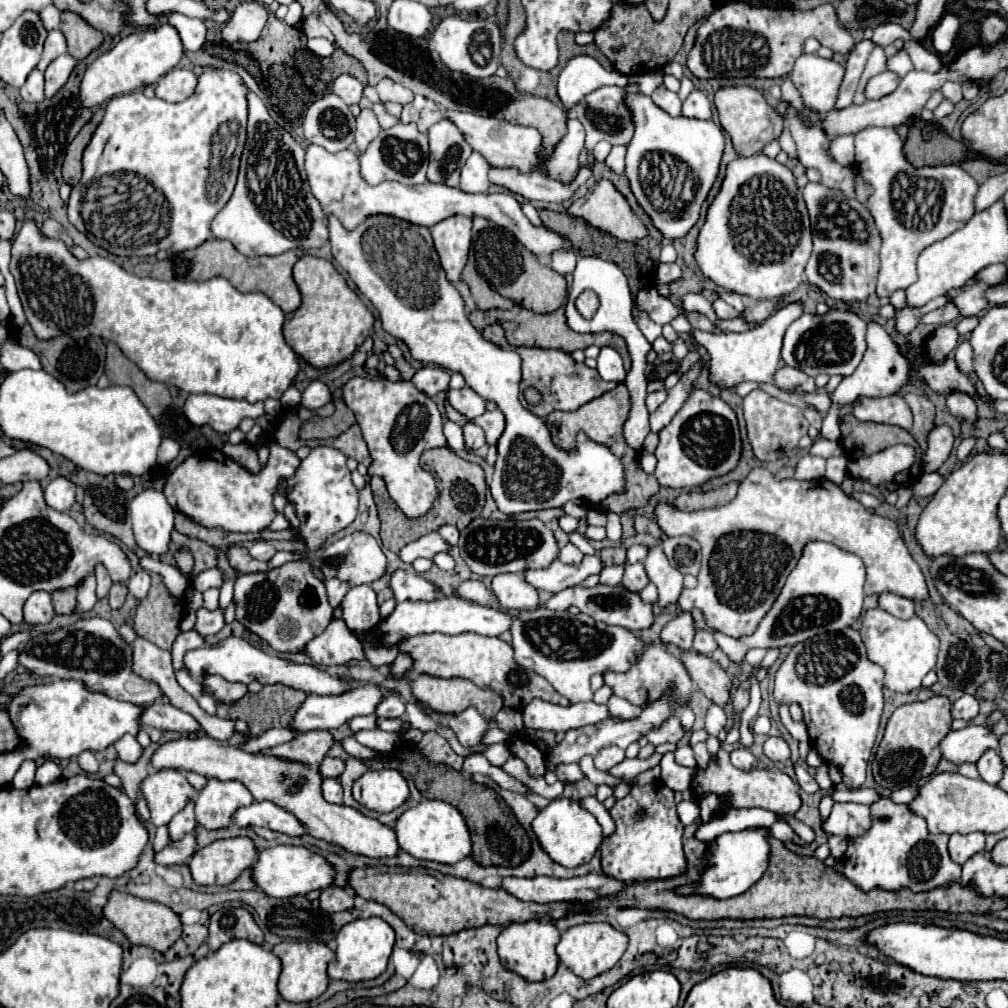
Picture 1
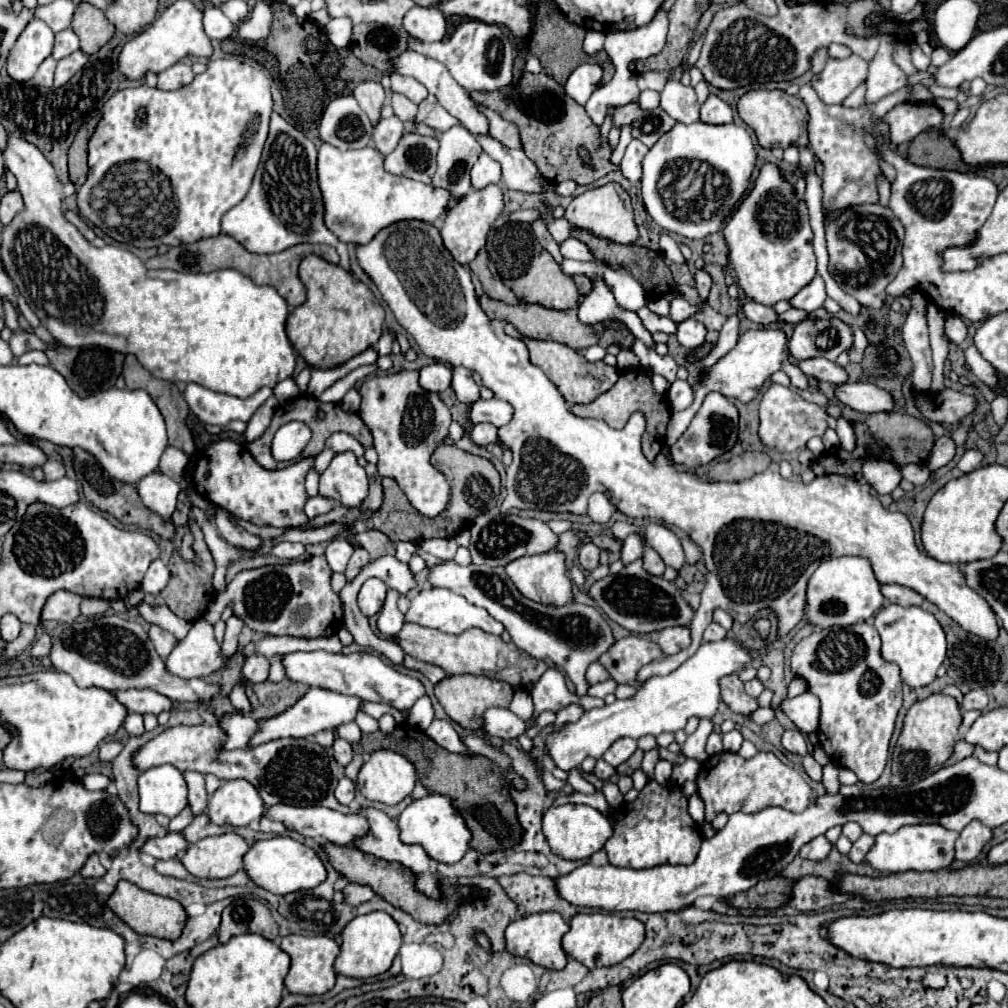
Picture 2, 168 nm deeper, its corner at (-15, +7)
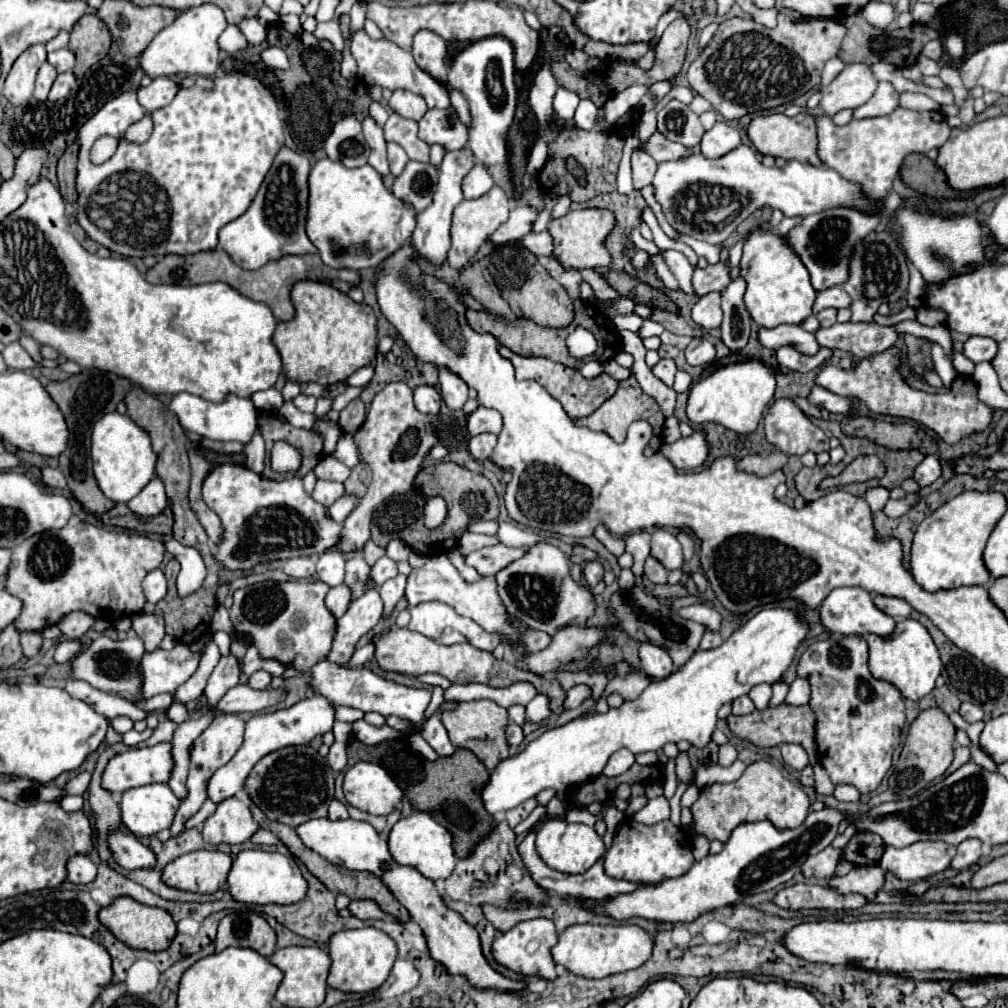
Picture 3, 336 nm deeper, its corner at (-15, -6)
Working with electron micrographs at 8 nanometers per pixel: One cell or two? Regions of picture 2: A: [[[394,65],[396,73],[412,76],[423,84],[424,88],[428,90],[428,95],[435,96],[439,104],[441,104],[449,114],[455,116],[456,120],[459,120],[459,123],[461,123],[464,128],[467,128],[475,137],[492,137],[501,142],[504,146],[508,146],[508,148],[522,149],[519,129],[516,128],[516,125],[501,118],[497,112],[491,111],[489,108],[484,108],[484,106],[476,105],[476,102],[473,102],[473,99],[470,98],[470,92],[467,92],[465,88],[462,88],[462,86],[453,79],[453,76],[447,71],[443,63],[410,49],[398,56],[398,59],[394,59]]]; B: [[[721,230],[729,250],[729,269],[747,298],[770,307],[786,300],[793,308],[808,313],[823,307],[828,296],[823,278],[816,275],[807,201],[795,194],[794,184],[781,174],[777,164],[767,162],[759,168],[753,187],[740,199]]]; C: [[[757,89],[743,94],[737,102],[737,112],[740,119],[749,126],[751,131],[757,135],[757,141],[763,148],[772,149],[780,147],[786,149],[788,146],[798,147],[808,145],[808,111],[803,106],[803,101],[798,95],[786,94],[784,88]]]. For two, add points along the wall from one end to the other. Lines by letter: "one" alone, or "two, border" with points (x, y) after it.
A: two, border (478, 105), (478, 109), (488, 120), (490, 136)
B: two, border (816, 275), (801, 287), (787, 300)
C: one

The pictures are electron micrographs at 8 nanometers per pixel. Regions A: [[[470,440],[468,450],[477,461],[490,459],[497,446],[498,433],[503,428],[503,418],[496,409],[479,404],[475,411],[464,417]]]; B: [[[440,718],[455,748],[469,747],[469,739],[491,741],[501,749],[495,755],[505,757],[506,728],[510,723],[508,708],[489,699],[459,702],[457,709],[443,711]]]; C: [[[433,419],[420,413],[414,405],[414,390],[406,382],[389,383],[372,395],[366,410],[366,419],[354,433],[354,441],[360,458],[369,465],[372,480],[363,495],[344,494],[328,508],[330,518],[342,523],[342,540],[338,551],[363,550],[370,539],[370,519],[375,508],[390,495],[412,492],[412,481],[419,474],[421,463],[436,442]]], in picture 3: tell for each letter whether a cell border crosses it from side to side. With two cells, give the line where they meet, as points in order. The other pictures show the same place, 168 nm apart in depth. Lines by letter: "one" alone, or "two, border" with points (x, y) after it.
A: two, border (497, 435), (492, 432), (481, 432), (470, 436)
B: one
C: two, border (361, 495), (352, 510), (342, 524)

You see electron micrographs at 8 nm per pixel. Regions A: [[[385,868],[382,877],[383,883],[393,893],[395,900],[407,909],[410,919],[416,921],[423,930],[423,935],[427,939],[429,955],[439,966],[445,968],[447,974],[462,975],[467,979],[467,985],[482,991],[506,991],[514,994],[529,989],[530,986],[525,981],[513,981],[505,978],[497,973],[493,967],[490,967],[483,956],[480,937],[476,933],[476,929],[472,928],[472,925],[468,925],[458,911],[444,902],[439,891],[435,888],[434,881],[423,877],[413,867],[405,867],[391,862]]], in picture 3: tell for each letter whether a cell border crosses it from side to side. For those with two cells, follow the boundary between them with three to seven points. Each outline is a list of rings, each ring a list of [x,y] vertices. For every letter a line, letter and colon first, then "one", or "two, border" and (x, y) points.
A: one

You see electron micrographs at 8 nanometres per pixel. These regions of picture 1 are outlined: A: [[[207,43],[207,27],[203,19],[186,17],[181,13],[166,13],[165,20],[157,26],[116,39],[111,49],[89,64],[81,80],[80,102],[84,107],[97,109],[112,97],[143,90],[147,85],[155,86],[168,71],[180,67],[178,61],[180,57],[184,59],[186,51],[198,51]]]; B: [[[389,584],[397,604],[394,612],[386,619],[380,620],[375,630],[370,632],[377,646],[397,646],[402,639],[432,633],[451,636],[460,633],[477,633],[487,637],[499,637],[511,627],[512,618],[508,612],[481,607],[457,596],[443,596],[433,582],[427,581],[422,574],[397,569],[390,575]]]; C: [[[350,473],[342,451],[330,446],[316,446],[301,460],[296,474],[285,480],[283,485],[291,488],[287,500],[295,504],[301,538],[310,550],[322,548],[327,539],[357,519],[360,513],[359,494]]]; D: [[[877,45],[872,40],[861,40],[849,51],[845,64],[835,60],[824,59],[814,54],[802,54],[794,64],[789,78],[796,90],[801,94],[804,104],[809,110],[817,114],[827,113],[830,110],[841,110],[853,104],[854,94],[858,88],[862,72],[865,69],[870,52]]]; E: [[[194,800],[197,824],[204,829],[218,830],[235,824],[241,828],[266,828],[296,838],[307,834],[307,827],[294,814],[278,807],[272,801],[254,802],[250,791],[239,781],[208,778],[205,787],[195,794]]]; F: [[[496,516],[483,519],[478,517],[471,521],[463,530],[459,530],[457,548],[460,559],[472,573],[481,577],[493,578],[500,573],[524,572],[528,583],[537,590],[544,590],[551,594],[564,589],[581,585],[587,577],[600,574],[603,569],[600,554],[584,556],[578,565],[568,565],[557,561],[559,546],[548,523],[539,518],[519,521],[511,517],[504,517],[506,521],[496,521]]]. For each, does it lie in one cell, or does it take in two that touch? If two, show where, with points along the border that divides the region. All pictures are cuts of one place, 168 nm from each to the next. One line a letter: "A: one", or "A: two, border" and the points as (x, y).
A: two, border (165, 19), (177, 32), (185, 52)
B: two, border (442, 596), (430, 600), (406, 599), (397, 602)
C: one
D: two, border (845, 64), (844, 74), (836, 95), (835, 109)
E: two, border (253, 802), (242, 806), (233, 815), (233, 823)
F: two, border (556, 561), (550, 562), (542, 568), (527, 568), (522, 571)

